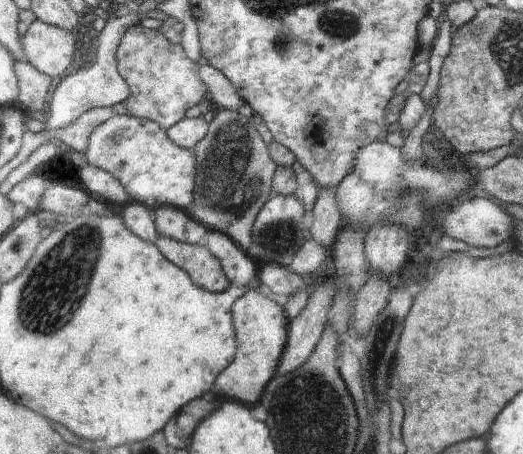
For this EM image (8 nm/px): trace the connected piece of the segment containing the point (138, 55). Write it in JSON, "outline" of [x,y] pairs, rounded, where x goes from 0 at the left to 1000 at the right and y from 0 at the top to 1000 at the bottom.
{"outline":[[[258,53],[241,73],[228,110],[228,156],[249,187],[252,211],[239,227],[249,256],[300,269],[314,286],[337,278],[348,249],[390,214],[394,187],[379,174],[379,143],[367,139],[344,99],[325,95],[310,68]]]}

